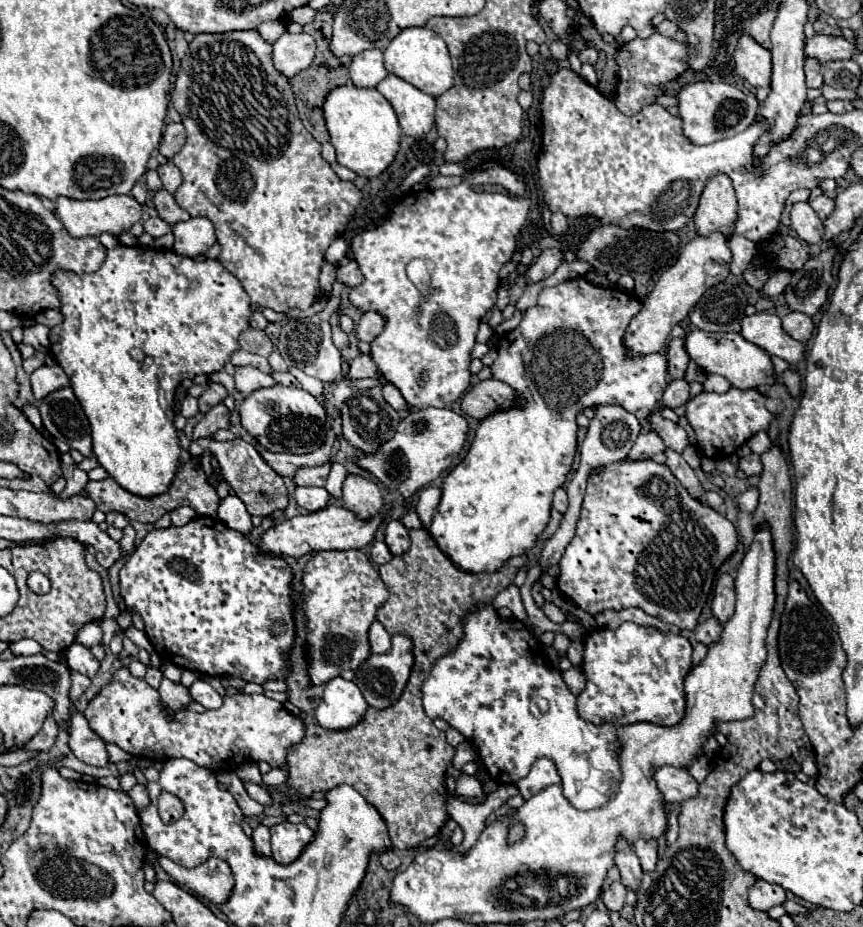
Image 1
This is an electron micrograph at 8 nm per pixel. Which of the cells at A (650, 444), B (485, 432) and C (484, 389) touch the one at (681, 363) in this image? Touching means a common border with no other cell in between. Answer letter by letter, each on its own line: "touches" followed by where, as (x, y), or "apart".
A: apart
B: touches (667, 364)
C: apart

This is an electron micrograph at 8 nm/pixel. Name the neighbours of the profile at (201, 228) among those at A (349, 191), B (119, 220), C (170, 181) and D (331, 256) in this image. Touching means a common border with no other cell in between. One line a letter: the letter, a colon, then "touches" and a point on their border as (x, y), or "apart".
A: touches (210, 221)
B: apart
C: apart
D: apart

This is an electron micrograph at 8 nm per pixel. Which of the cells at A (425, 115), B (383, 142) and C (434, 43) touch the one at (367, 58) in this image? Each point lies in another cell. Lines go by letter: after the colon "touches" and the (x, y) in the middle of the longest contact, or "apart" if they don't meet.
A: touches (381, 79)
B: touches (362, 87)
C: touches (383, 62)

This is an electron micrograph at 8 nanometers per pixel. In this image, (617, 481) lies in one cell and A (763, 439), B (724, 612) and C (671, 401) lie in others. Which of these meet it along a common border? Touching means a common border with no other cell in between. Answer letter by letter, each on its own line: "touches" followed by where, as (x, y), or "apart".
A: apart
B: touches (715, 582)
C: apart

